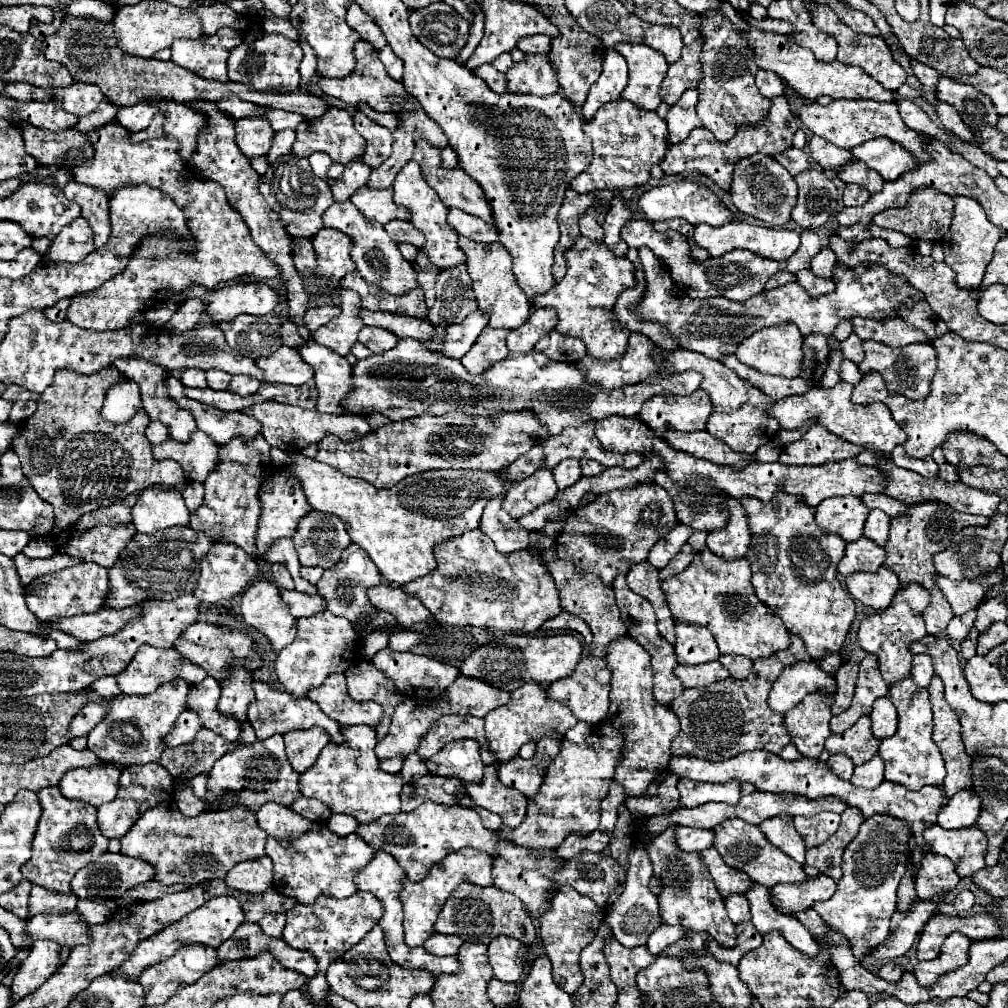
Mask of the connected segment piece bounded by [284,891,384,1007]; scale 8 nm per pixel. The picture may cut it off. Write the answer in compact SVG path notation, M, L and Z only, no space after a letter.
M354 893L346 899L334 899L334 897L320 897L314 905L294 905L286 913L286 927L284 927L284 941L294 949L310 951L318 959L318 975L308 981L308 993L310 997L320 1005L326 1007L326 995L328 995L328 981L326 981L326 969L340 957L344 951L354 947L384 915L384 909L380 901L372 893Z

